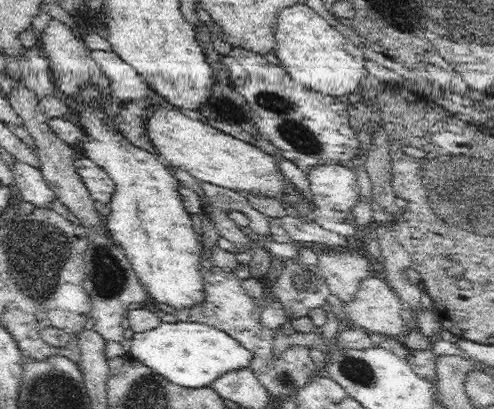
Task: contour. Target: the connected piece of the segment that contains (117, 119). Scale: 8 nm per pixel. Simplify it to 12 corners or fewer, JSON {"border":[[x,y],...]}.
{"border":[[130,101],[112,118],[116,132],[132,146],[157,154],[144,128],[154,101]]}

